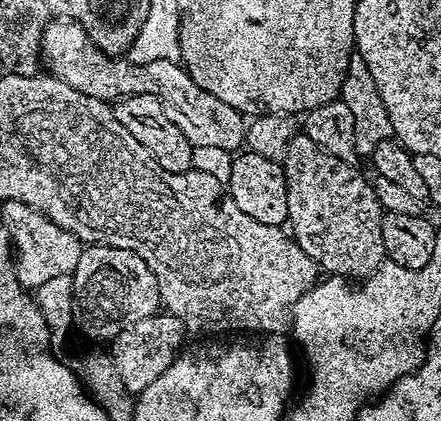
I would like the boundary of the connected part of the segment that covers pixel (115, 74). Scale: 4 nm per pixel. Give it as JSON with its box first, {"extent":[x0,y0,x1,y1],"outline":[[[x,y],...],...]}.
{"extent":[41,20,248,152],"outline":[[[54,20],[47,24],[42,37],[41,56],[45,68],[50,68],[47,70],[53,76],[92,99],[113,103],[120,97],[132,95],[159,97],[168,119],[184,131],[195,148],[235,152],[245,144],[248,126],[245,116],[216,95],[204,91],[178,61],[132,63],[125,56],[110,56],[93,42],[80,23],[69,20]]]}

